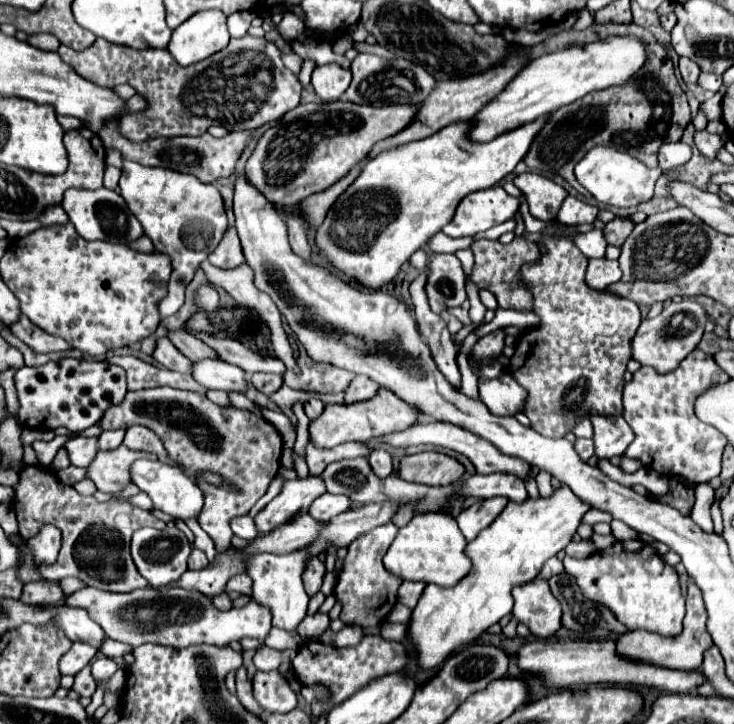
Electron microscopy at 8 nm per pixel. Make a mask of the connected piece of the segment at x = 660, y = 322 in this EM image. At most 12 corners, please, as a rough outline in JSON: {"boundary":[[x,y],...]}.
{"boundary":[[691,298],[641,322],[633,358],[673,372],[705,332],[707,310]]}

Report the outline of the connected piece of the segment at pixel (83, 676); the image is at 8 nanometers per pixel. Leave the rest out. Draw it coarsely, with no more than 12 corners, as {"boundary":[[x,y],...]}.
{"boundary":[[89,666],[75,674],[73,692],[91,696],[97,684]]}

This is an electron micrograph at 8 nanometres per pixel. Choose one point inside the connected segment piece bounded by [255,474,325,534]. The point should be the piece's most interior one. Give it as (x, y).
(296, 496)

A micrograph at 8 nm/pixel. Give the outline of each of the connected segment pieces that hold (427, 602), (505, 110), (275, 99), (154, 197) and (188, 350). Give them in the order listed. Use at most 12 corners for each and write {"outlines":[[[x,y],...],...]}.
{"outlines":[[[565,484],[509,502],[465,550],[453,588],[425,586],[407,624],[439,666],[511,614],[591,506]],[[637,36],[535,58],[473,118],[499,134],[627,84],[645,66]],[[231,38],[187,68],[167,50],[59,46],[101,88],[147,108],[135,142],[261,128],[301,84],[265,38]],[[123,162],[119,192],[171,258],[163,318],[227,230],[213,184]],[[171,330],[167,338],[191,362],[217,358],[201,340],[185,330]]]}

